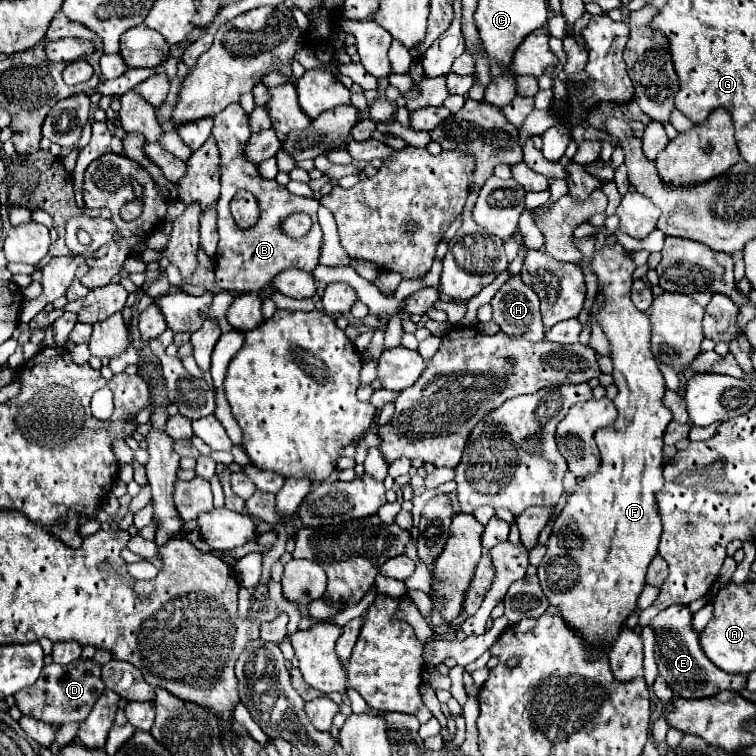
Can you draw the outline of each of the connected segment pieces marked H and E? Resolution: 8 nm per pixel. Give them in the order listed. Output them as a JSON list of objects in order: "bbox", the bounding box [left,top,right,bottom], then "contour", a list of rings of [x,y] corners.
[{"bbox":[491,275,545,341],"contour":[[[513,275],[491,299],[493,321],[503,333],[511,337],[525,337],[529,341],[543,341],[545,329],[539,313],[537,293]]]},{"bbox":[649,605,747,697],"contour":[[[671,605],[653,617],[649,623],[655,631],[655,659],[659,675],[669,683],[675,695],[681,697],[711,697],[713,693],[725,689],[743,689],[747,683],[745,675],[731,675],[715,667],[703,653],[699,643],[699,633],[691,625],[693,613],[687,605]]]}]

